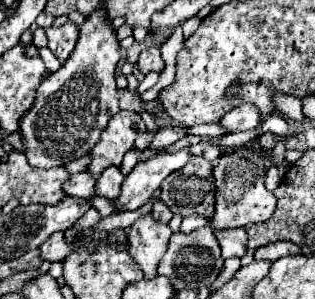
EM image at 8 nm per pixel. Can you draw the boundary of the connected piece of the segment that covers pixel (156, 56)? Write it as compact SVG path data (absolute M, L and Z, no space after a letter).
M149 47L149 49L145 49L145 51L139 55L137 65L139 65L139 71L141 71L143 75L147 75L147 73L151 73L151 71L161 73L161 71L165 69L165 63L163 63L163 59L161 59L159 47Z

